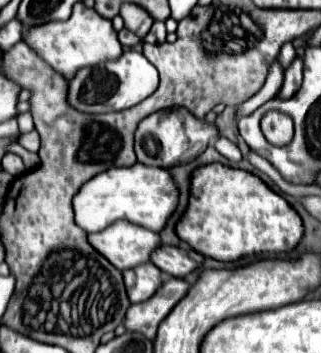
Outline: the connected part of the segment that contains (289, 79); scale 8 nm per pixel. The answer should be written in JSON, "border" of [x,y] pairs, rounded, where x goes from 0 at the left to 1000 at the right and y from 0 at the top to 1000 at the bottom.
{"border":[[[925,164],[913,176],[913,187],[900,187],[888,198],[888,232],[882,232],[882,244],[875,244],[863,272],[869,278],[907,278],[931,255],[938,227],[944,227],[944,176],[938,176],[938,164]]]}

